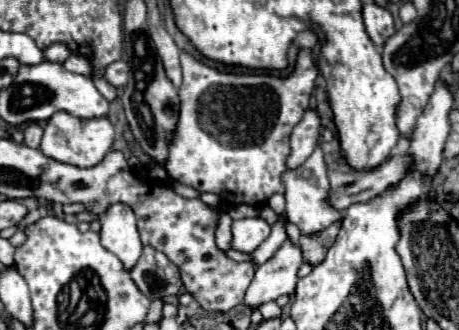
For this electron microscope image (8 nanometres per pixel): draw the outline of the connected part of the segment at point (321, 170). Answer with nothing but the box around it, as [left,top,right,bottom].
[281,148,343,234]

